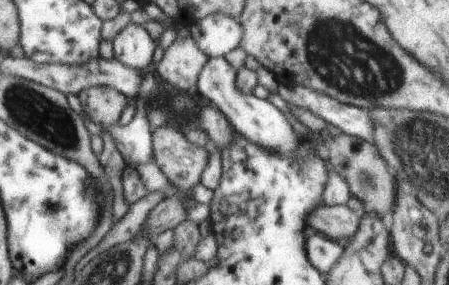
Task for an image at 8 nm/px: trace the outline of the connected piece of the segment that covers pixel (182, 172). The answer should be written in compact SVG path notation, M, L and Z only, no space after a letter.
M168 124L153 127L151 142L155 166L177 192L186 194L191 187L199 184L199 176L207 164L205 145L197 148Z

